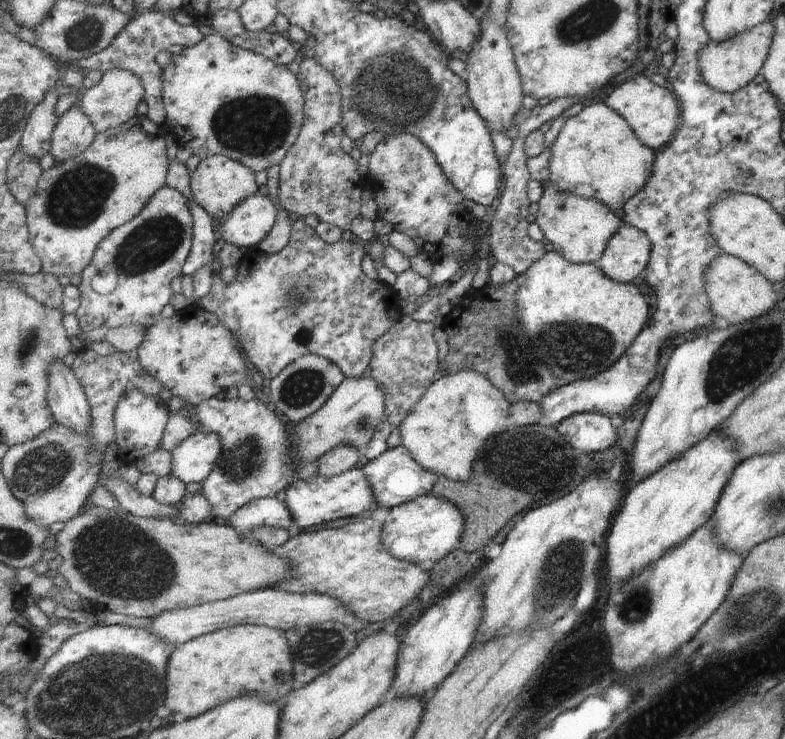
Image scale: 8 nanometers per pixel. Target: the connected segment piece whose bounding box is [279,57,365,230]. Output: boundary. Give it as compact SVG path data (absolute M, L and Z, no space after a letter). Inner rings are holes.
M314 57L300 58L299 76L308 85L305 93L305 121L298 140L287 152L281 166L279 202L294 217L314 215L321 223L331 223L349 230L351 222L362 215L362 198L365 186L357 181L357 161L343 152L343 96L337 80Z

